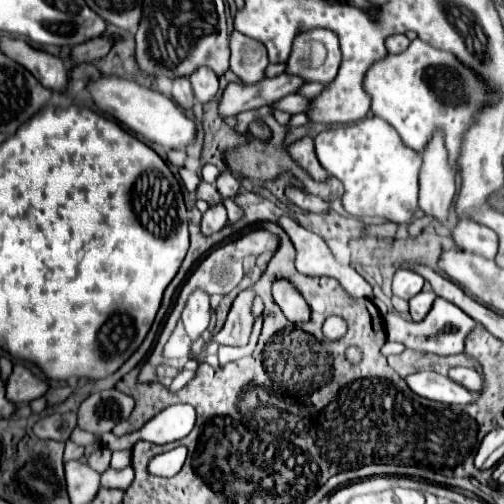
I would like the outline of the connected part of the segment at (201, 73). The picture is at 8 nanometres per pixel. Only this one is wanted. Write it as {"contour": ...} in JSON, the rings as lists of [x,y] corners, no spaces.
{"contour":[[[199,68],[189,80],[191,80],[191,84],[193,84],[195,98],[197,98],[201,104],[209,102],[209,100],[217,94],[217,90],[219,90],[219,80],[217,80],[215,72],[209,70],[209,68]]]}

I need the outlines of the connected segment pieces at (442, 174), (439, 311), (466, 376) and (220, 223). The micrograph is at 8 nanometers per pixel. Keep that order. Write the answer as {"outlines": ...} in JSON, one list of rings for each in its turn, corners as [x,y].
{"outlines":[[[[435,132],[435,136],[431,136],[431,140],[427,142],[427,148],[423,148],[421,152],[421,160],[423,164],[419,172],[419,208],[425,214],[433,214],[435,220],[445,222],[451,200],[455,196],[455,174],[457,172],[447,162],[447,148],[443,144],[443,132]]],[[[437,298],[433,302],[431,312],[421,322],[403,320],[401,316],[395,316],[395,314],[385,316],[387,340],[401,342],[405,348],[411,348],[411,350],[433,352],[433,354],[441,354],[441,356],[443,354],[461,354],[463,352],[463,342],[465,342],[467,334],[475,328],[475,324],[477,322],[471,316],[467,316],[461,308],[457,308],[455,304],[451,304],[449,300],[443,300],[443,298]]],[[[451,368],[451,370],[447,372],[447,376],[449,376],[451,380],[455,380],[457,384],[461,384],[463,388],[471,390],[471,392],[481,392],[483,386],[485,386],[483,378],[481,378],[475,370],[471,370],[471,368]]],[[[219,202],[219,204],[211,206],[211,208],[203,214],[201,232],[203,232],[205,236],[209,236],[209,234],[213,234],[213,232],[221,230],[225,224],[227,224],[227,210],[225,210],[223,202]]]]}

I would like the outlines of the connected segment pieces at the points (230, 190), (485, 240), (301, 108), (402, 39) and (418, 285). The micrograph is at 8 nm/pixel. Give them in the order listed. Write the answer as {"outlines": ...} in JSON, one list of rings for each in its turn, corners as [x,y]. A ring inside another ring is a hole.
{"outlines":[[[[225,170],[217,176],[217,190],[223,198],[235,198],[239,192],[239,180],[229,170]]],[[[459,220],[451,236],[459,248],[479,254],[487,260],[493,260],[497,254],[497,236],[487,226],[475,224],[471,220]]],[[[291,94],[291,96],[285,96],[283,100],[279,100],[275,106],[287,114],[297,114],[297,112],[305,112],[307,100],[299,94]]],[[[393,34],[393,36],[389,36],[389,38],[385,40],[387,52],[393,52],[393,54],[403,52],[407,46],[409,46],[409,40],[407,40],[405,34]]],[[[399,268],[393,276],[393,294],[403,300],[411,300],[415,294],[421,292],[423,284],[425,284],[423,276],[409,268]]]]}

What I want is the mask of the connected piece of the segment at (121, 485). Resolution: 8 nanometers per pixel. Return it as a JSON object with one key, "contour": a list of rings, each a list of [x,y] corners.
{"contour":[[[109,468],[107,472],[101,474],[101,486],[103,488],[117,488],[117,490],[125,491],[133,482],[135,473],[133,468],[125,468],[125,470],[113,470]]]}

